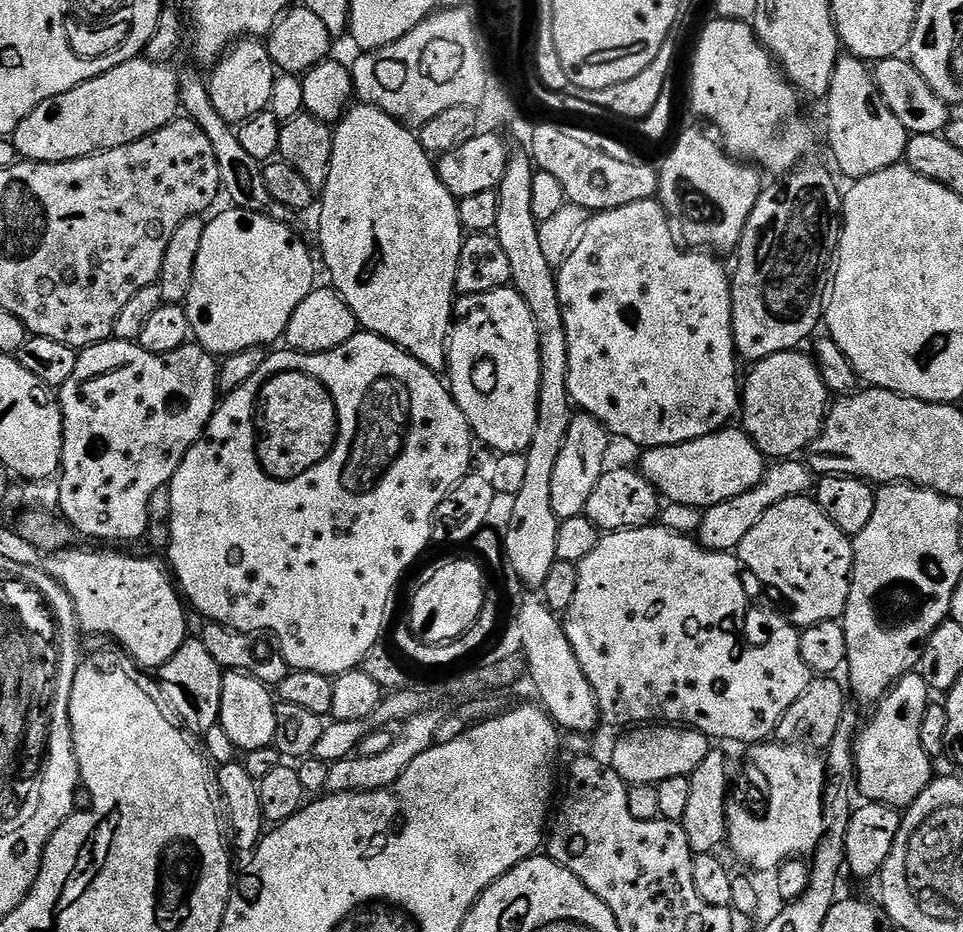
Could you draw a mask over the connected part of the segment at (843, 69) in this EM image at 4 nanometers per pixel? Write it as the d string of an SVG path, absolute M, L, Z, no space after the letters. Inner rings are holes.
M851 54L841 55L830 78L826 103L828 103L828 148L832 151L837 166L840 167L841 177L849 176L849 181L855 182L864 176L878 174L878 170L886 170L904 160L910 134L906 126L902 126L902 122L894 118L890 106L886 106L886 98L882 98L878 90L873 69L865 61Z

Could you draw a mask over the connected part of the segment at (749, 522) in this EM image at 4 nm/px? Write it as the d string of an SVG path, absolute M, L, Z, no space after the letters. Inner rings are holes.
M784 458L765 471L764 477L746 494L738 494L738 498L730 498L726 502L718 502L718 506L703 509L700 518L698 543L701 548L708 548L712 552L735 553L740 547L742 538L754 530L754 525L770 506L778 506L786 498L794 498L811 493L814 488L814 473L807 463L796 458Z

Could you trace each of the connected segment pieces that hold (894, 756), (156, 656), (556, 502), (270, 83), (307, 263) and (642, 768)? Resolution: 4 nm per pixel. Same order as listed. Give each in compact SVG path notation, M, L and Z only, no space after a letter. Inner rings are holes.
M919 671L910 672L903 676L895 684L883 700L875 705L876 713L872 716L872 721L868 725L859 729L854 745L854 755L856 757L856 786L859 795L864 795L865 801L874 803L884 803L892 808L907 810L926 790L926 786L931 784L934 779L932 773L933 757L922 750L922 714L926 714L930 703L930 689L926 682L921 678Z
M73 546L64 548L61 552L47 553L42 561L44 572L50 574L50 578L58 581L70 594L76 617L80 619L81 629L85 633L113 636L120 640L119 647L131 659L133 656L144 668L159 670L166 662L170 662L170 658L174 658L174 654L178 654L178 650L190 636L188 620L184 617L185 605L177 585L170 579L169 573L164 573L152 560L143 560L140 556L123 556L120 552L87 552L80 547Z
M573 415L570 430L564 439L562 454L558 454L558 466L554 466L554 482L550 482L550 502L559 520L574 518L583 513L594 486L606 471L604 459L608 456L610 433L593 416Z
M245 38L237 40L235 44L229 47L228 51L215 61L212 77L207 77L208 93L210 94L210 102L214 102L214 110L218 110L218 114L222 114L222 118L227 124L239 126L252 116L257 116L269 107L268 104L272 100L272 95L276 92L276 76L278 77L278 69L276 63L270 58L268 53L268 45L260 38Z
M229 207L227 211L218 213L213 220L209 219L204 225L202 246L198 249L198 262L194 262L194 282L190 282L190 294L186 301L186 311L192 323L192 335L195 343L217 358L227 358L247 348L264 348L269 346L268 344L274 343L276 339L279 341L283 337L290 318L294 318L294 310L298 310L298 306L302 306L302 298L309 296L312 289L318 284L312 252L304 245L303 238L295 232L297 230L295 227L278 222L274 218L266 218L262 214L250 210Z
M636 726L625 731L621 736L624 737L612 748L610 763L614 771L629 786L657 785L666 778L689 777L698 766L698 762L706 758L710 747L709 737L703 736L696 728L683 726L656 726L651 730L644 726ZM652 730L653 732L648 732Z

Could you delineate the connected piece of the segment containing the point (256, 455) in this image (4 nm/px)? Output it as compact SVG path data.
M360 330L357 331L355 336L352 336L346 342L342 342L342 346L338 346L329 352L306 354L291 350L283 351L276 353L273 351L269 354L266 362L262 362L262 366L249 380L242 382L242 386L238 386L238 390L227 393L219 401L216 412L210 418L206 430L200 435L198 442L194 442L194 446L186 454L186 458L182 458L182 462L178 466L170 485L170 506L172 507L170 529L172 528L172 537L168 540L168 556L172 559L173 569L171 568L171 571L174 573L175 583L182 593L183 599L189 605L192 603L205 616L203 618L205 621L224 624L227 628L232 628L236 632L269 633L280 641L280 649L286 658L289 669L297 672L310 670L314 674L335 678L343 674L343 672L359 669L363 665L368 651L375 644L381 643L382 636L380 636L380 631L384 628L384 615L388 612L388 603L392 600L392 591L395 590L396 583L403 578L404 571L427 550L428 544L431 545L433 543L432 519L438 510L438 506L446 498L446 494L450 494L450 490L454 490L454 486L458 486L458 482L462 482L462 478L469 475L471 468L468 467L472 464L474 437L472 428L468 425L466 414L462 414L462 410L456 405L456 399L452 397L449 385L437 373L431 372L426 366L422 366L422 362L418 362L418 358L414 358L410 353L402 351L398 345L391 344L386 338L375 336L372 332Z

